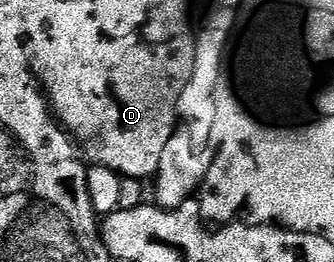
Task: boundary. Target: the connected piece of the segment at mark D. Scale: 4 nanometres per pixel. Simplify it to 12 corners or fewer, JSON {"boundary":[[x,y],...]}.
{"boundary":[[92,21],[28,59],[89,162],[155,178],[178,125],[166,68]]}

